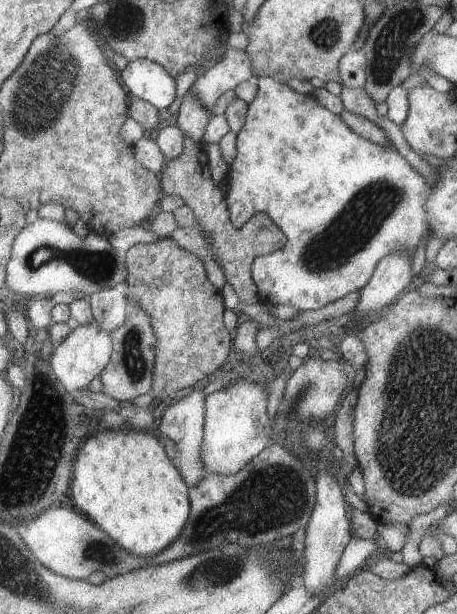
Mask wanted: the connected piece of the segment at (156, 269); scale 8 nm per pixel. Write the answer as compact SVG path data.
M169 237L152 244L133 245L126 251L126 262L128 297L152 316L158 336L151 395L158 398L174 395L224 367L235 335L224 325L224 297L208 279L204 261Z

